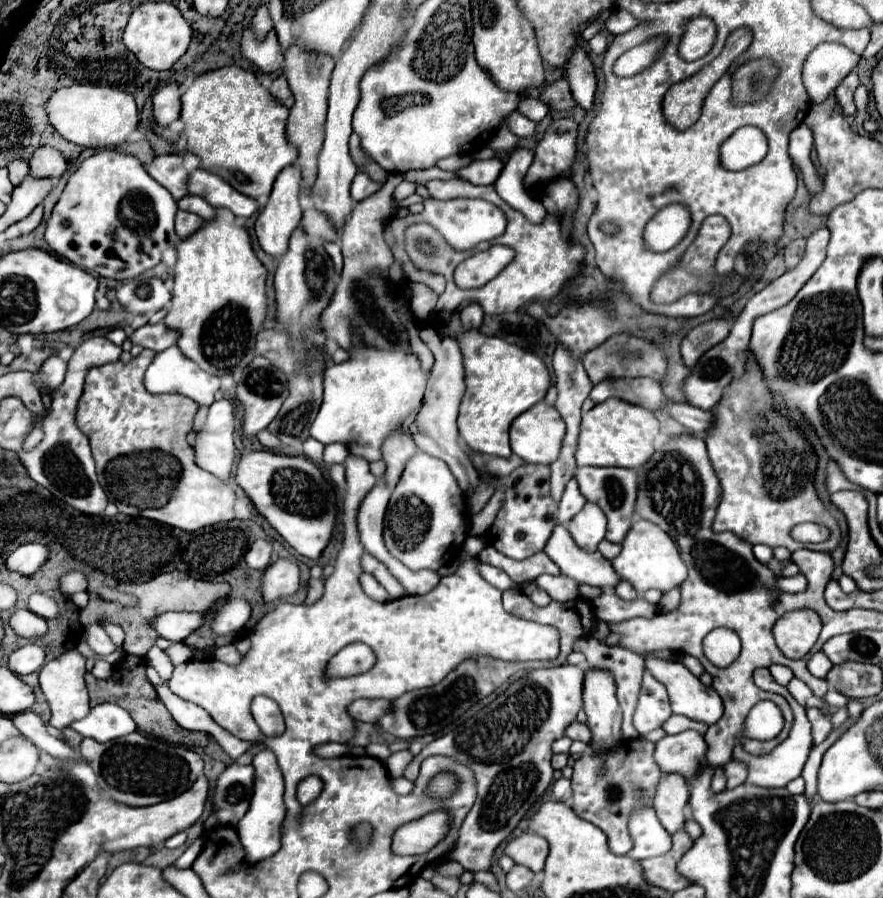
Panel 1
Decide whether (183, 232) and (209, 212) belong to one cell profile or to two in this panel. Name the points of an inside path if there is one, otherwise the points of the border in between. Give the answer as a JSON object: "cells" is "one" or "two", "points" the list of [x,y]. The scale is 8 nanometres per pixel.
{"cells":"two","points":[[178,210],[188,211],[189,213],[199,215],[199,217],[202,217],[206,222]]}

